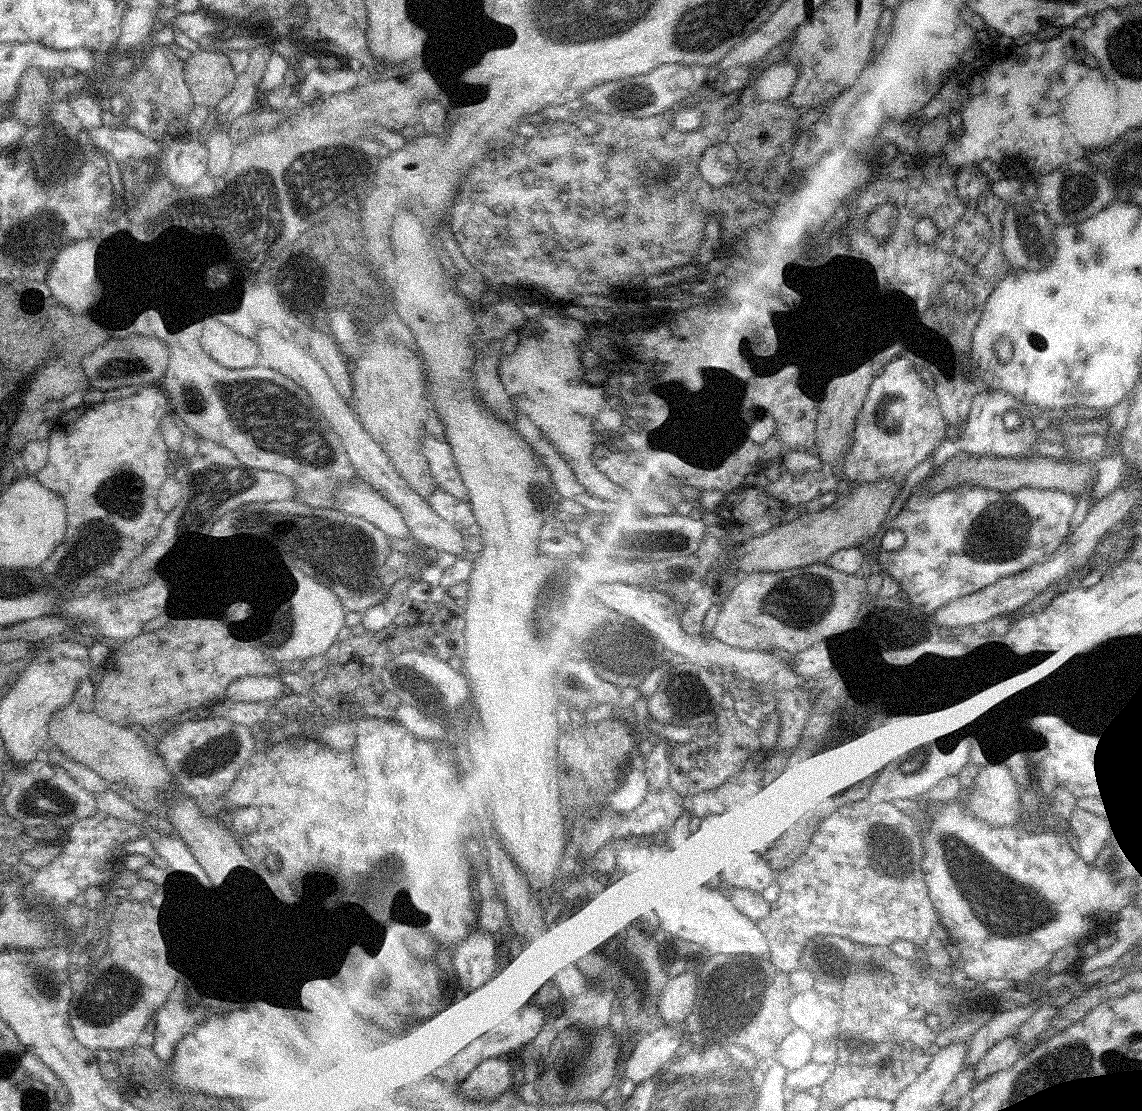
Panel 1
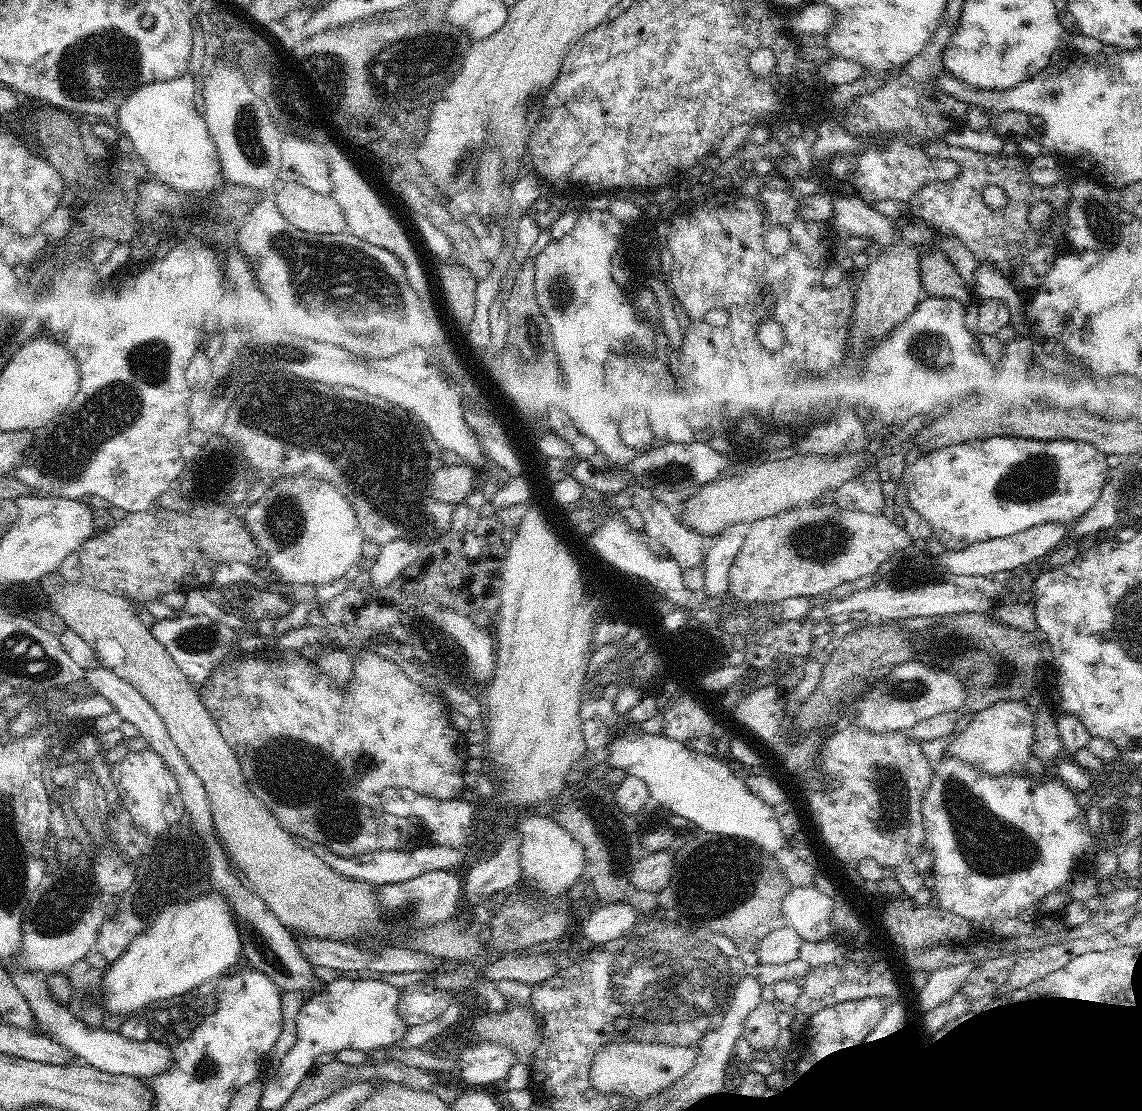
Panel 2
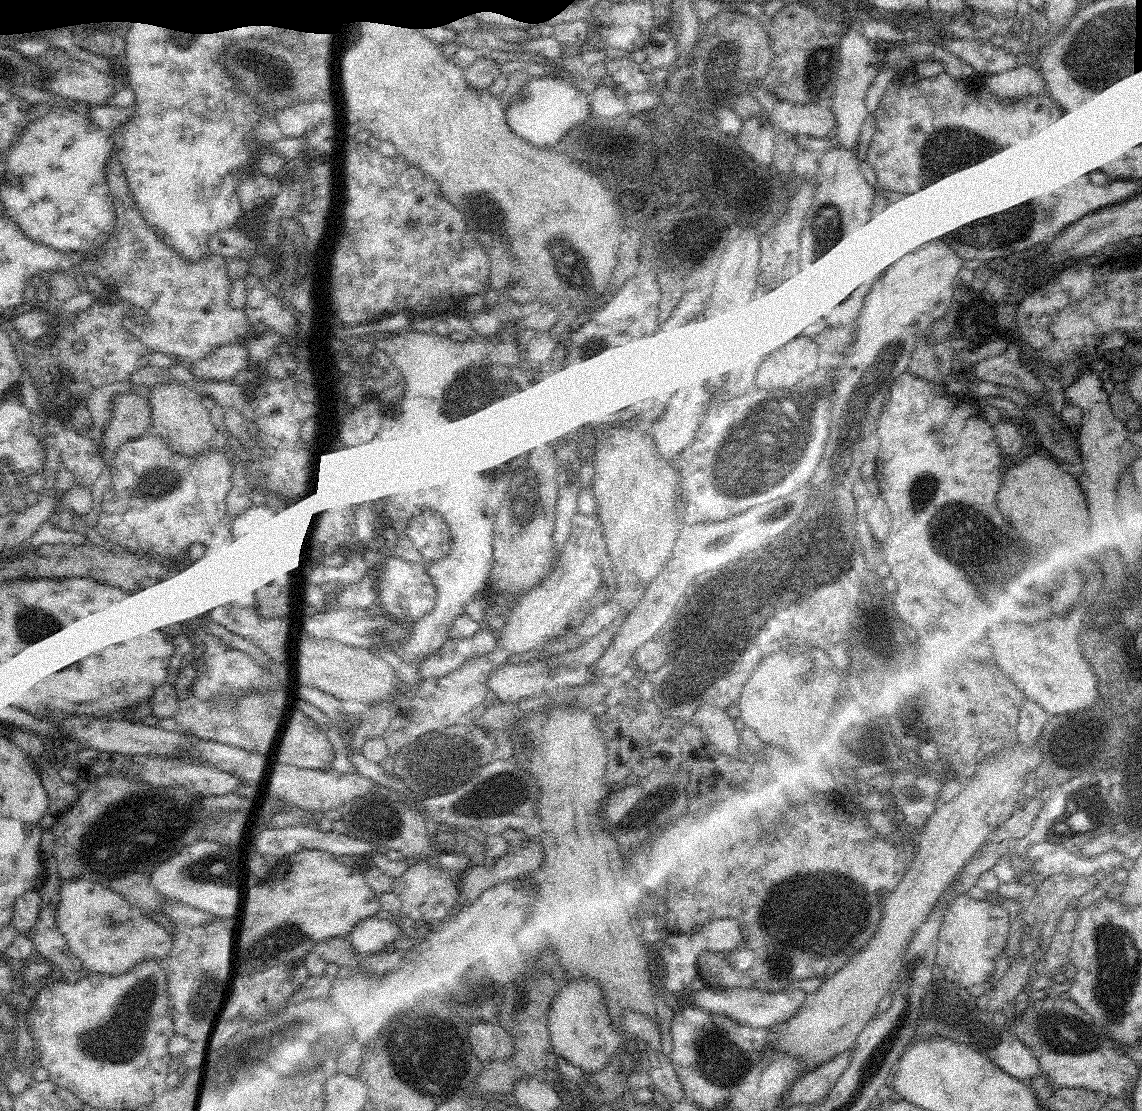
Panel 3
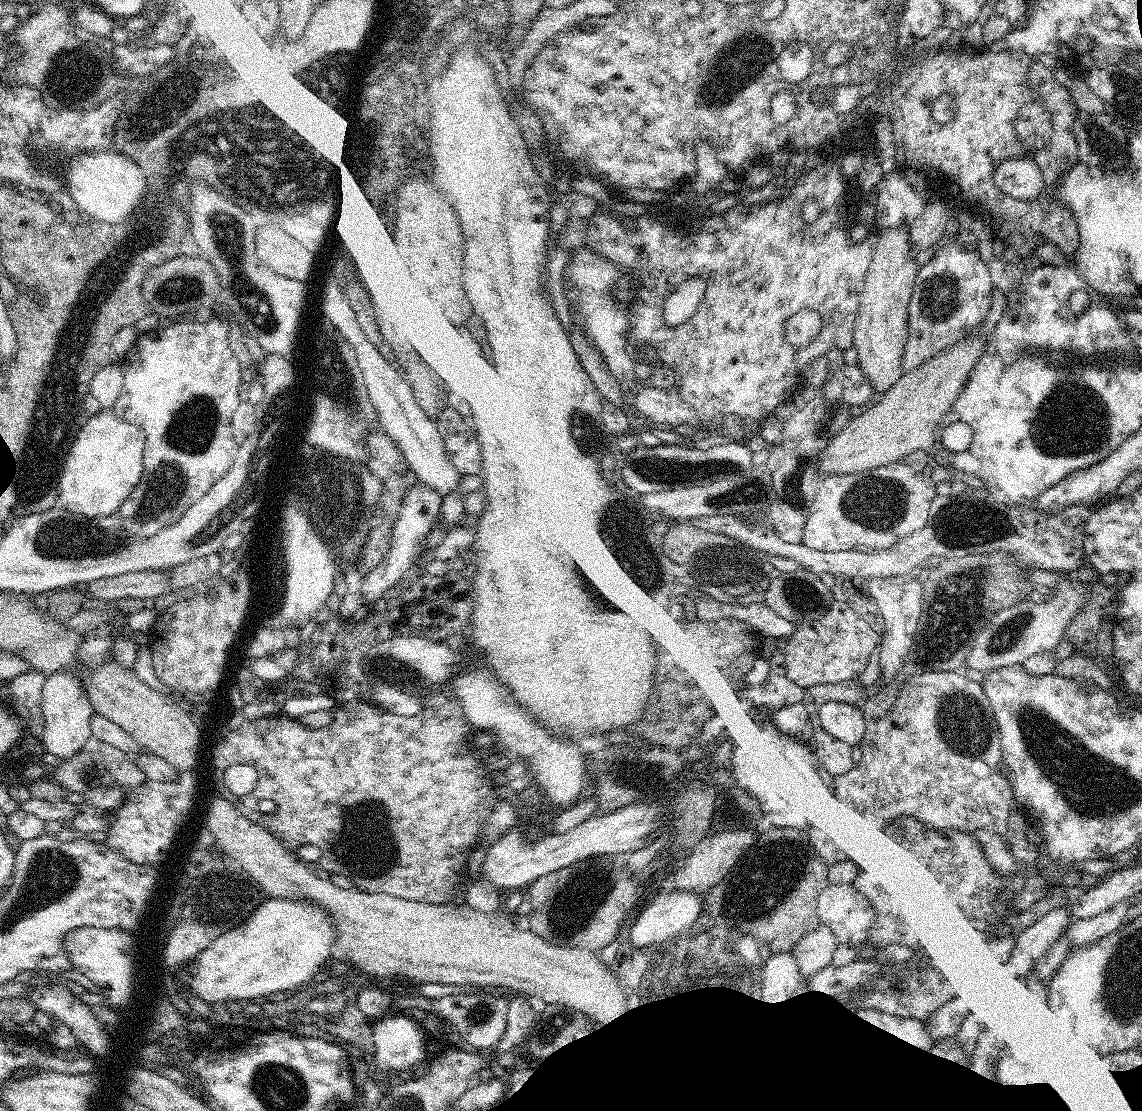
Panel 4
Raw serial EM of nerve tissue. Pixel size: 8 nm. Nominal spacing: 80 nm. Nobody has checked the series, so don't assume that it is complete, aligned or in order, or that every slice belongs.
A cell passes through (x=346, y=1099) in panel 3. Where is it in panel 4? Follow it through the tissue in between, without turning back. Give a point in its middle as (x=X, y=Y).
(x=849, y=916)

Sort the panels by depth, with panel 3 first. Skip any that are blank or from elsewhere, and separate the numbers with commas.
3, 2, 1, 4

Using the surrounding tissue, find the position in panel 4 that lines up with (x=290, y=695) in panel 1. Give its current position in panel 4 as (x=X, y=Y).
(x=276, y=679)

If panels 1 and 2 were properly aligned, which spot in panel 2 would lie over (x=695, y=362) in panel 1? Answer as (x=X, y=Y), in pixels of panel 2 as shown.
(x=699, y=261)

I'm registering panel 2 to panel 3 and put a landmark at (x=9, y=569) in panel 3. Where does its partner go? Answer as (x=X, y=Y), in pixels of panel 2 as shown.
(x=1053, y=423)

